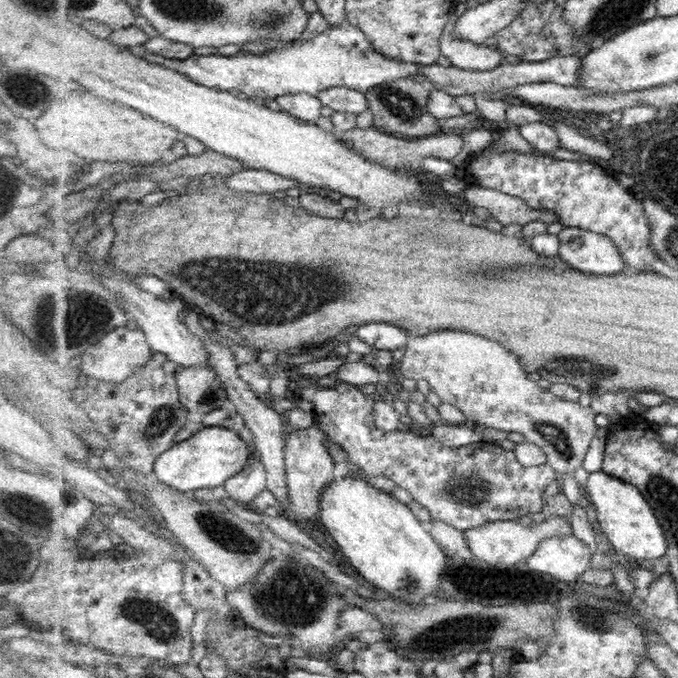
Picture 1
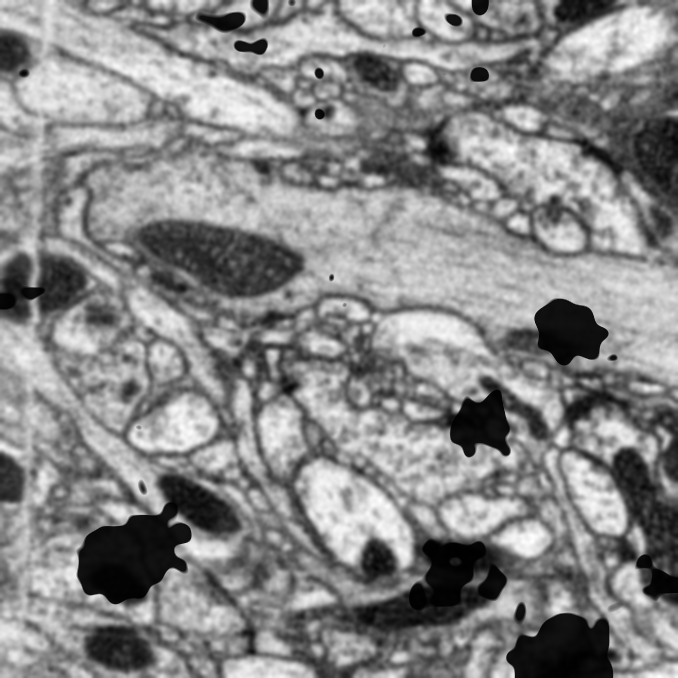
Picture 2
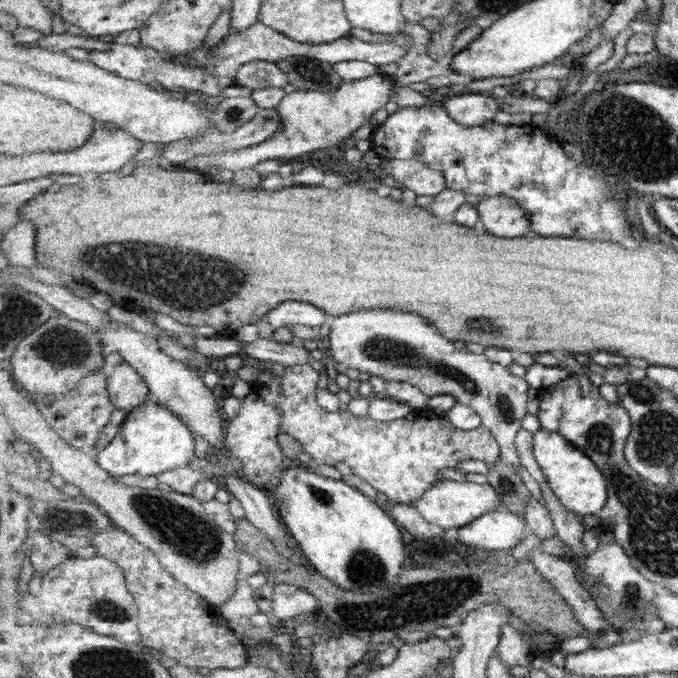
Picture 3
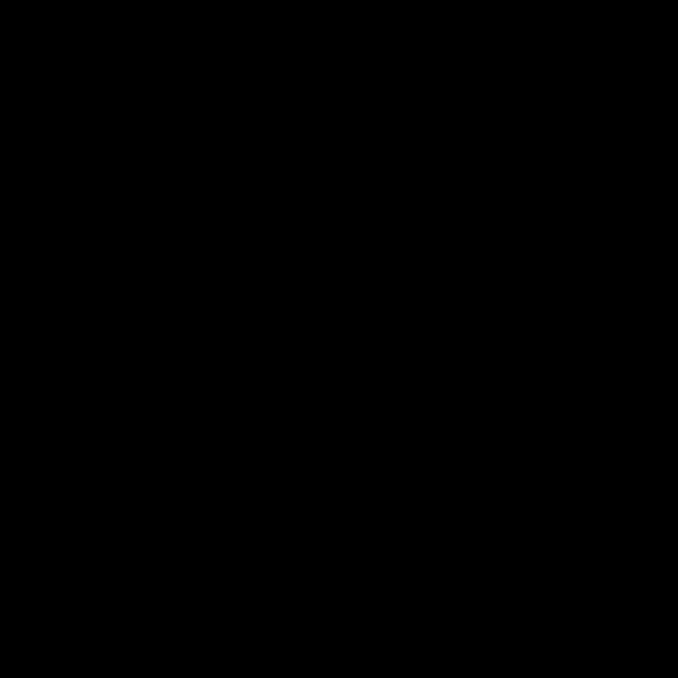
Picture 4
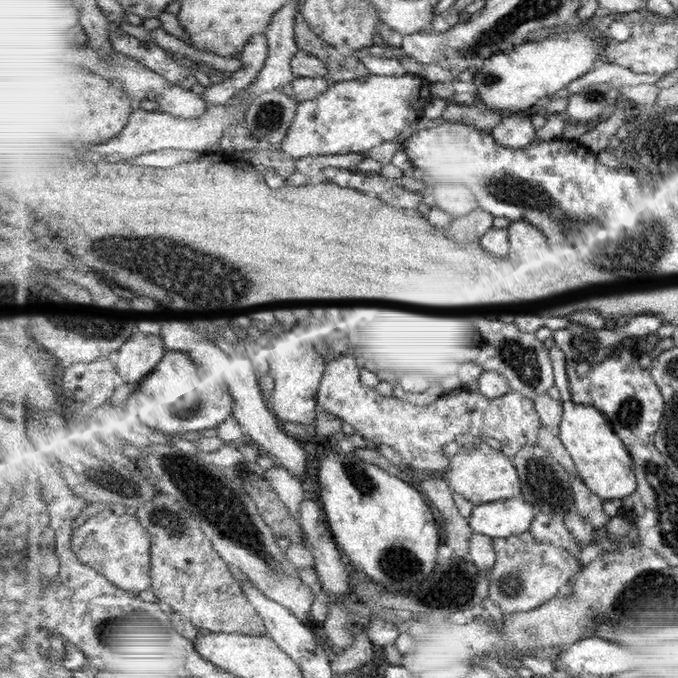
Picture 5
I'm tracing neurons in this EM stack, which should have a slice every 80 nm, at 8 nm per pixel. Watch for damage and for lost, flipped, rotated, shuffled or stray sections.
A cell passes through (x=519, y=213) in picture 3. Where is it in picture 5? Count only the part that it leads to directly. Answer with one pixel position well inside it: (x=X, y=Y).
(x=525, y=240)

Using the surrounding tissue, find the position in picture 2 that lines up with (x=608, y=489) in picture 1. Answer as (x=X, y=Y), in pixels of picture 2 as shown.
(x=578, y=467)

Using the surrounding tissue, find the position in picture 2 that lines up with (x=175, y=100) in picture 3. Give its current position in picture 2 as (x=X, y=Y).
(x=236, y=85)

